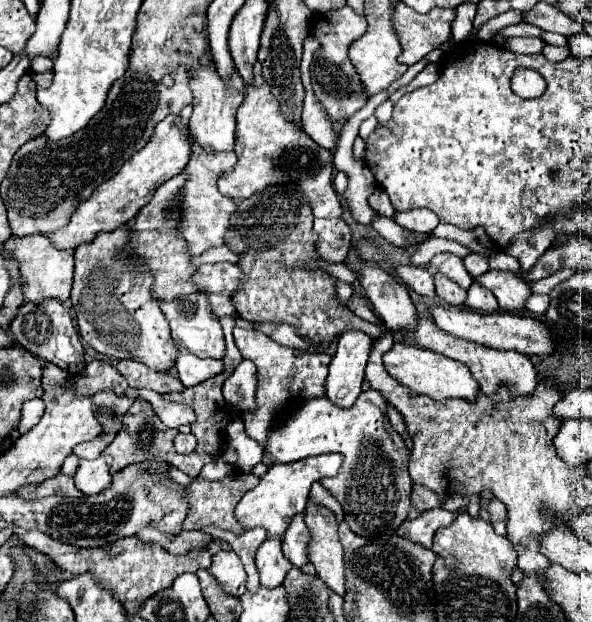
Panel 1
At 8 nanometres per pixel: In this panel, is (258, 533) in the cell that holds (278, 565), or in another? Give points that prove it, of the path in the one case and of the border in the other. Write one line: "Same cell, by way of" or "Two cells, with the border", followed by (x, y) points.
Two cells, with the border (261, 585), (259, 581), (258, 569), (255, 567), (255, 555), (258, 551), (258, 548), (267, 539)

